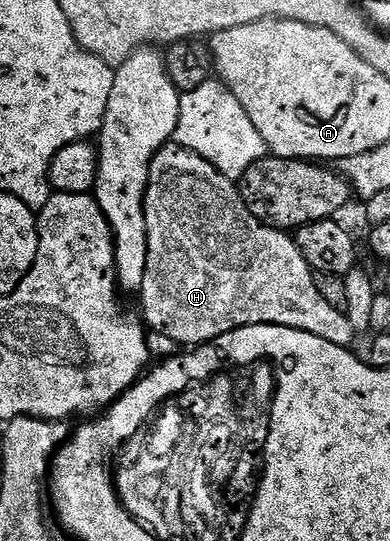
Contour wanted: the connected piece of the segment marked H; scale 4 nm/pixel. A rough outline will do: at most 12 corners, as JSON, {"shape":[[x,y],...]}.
{"shape":[[174,141],[137,299],[187,349],[245,325],[345,348],[288,232]]}

